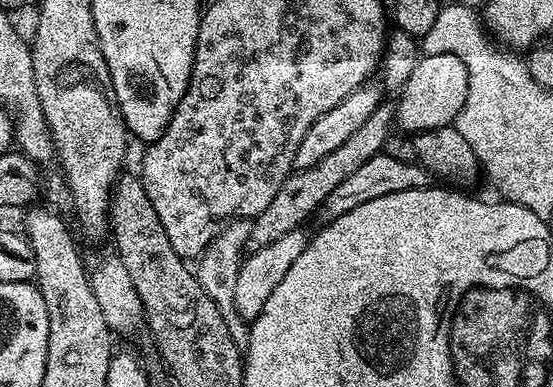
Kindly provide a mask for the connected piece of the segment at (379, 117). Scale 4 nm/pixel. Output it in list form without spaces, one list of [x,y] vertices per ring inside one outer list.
[[[383,102],[372,110],[372,115],[363,122],[356,130],[352,130],[352,138],[348,142],[343,142],[337,150],[332,150],[328,158],[322,158],[316,166],[301,168],[291,172],[290,176],[282,183],[280,190],[276,190],[276,198],[264,206],[264,210],[259,216],[250,220],[250,243],[251,249],[268,246],[268,242],[276,242],[276,238],[284,238],[292,230],[302,228],[305,220],[309,216],[313,217],[321,208],[324,198],[344,182],[344,178],[356,171],[368,158],[376,158],[383,151],[386,139],[390,136],[390,127],[395,127],[394,118],[395,105]]]

